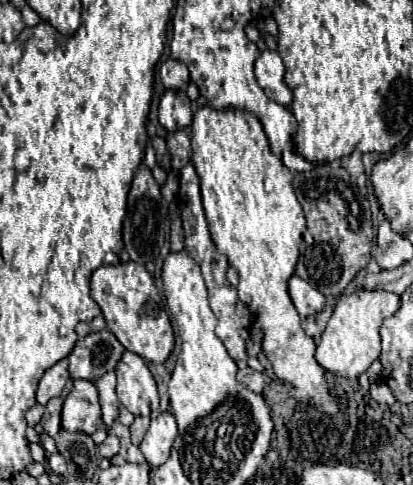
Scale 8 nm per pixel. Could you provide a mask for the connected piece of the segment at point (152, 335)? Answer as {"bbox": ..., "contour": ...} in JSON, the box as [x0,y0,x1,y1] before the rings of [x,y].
{"bbox":[91,260,175,364],"contour":[[[129,260],[99,266],[91,276],[91,298],[99,304],[107,328],[129,352],[135,352],[143,360],[155,364],[167,360],[175,346],[171,322],[165,312],[163,300],[155,288],[155,282],[143,264]]]}

